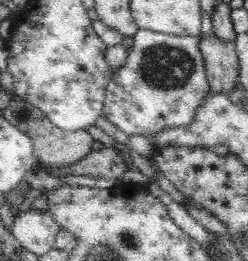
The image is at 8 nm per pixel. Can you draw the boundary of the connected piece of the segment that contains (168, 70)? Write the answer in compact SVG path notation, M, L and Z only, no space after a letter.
M139 30L129 60L125 66L113 70L113 78L107 82L103 116L129 136L143 134L151 138L151 134L157 134L163 128L191 124L197 106L209 90L211 84L197 36L171 36L165 32Z

